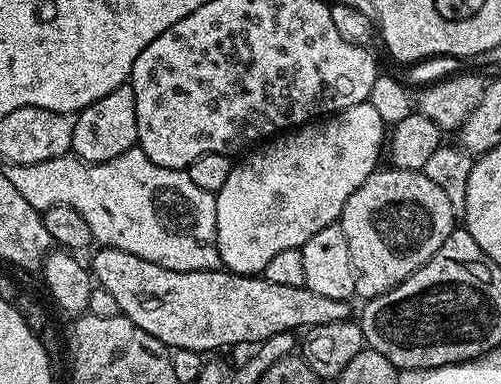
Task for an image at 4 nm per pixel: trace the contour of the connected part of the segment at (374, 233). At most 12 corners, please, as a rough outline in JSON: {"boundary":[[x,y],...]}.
{"boundary":[[378,168],[339,222],[356,296],[403,283],[455,228],[425,173]]}

